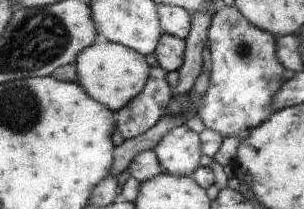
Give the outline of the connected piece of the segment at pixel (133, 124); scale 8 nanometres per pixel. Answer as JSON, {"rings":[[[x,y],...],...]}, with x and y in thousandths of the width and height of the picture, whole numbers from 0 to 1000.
{"rings":[[[493,287],[474,426],[375,536],[385,627],[408,670],[470,641],[543,541],[543,512],[569,455],[569,426],[543,392],[543,354],[539,330]]]}

